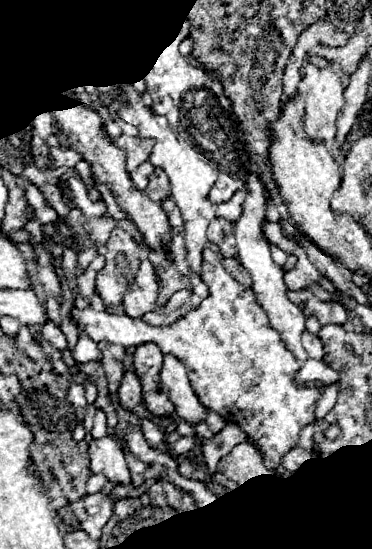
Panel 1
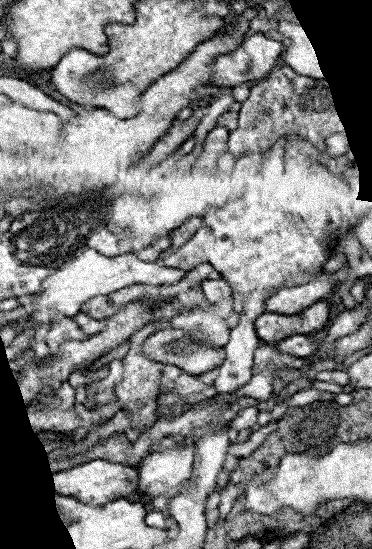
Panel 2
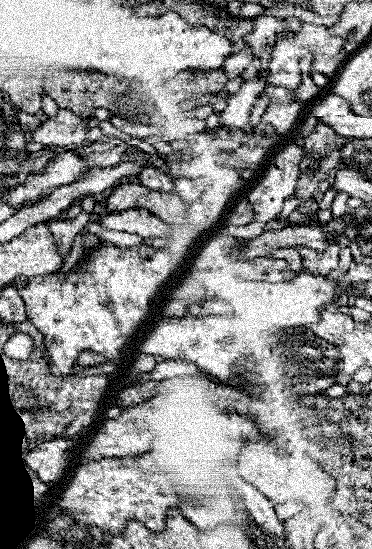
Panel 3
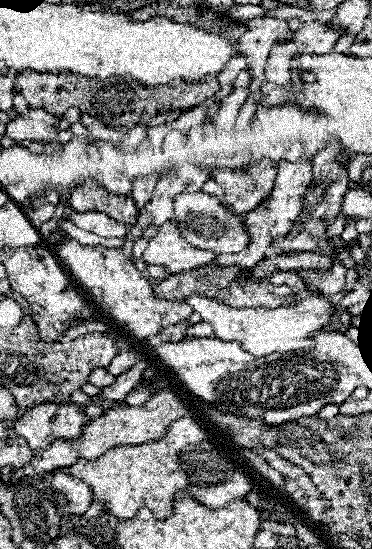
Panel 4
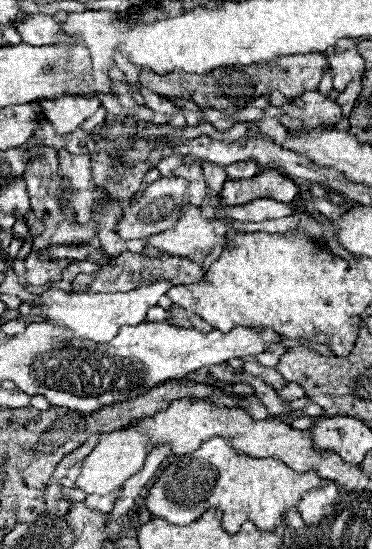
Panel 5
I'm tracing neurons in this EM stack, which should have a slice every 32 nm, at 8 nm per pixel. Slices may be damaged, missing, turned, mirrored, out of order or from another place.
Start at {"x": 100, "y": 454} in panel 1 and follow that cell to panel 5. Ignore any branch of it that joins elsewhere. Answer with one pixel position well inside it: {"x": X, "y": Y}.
{"x": 314, "y": 104}

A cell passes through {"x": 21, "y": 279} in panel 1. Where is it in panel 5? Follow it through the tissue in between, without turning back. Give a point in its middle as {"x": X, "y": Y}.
{"x": 65, "y": 114}

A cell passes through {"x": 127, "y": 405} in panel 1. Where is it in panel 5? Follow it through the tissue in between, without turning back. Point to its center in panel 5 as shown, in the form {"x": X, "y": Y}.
{"x": 247, "y": 170}

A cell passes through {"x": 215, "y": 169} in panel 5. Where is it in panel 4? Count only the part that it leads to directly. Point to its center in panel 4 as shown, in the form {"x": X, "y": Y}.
{"x": 142, "y": 191}

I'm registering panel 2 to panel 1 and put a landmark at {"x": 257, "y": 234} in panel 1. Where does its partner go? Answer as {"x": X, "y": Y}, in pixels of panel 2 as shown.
{"x": 150, "y": 209}

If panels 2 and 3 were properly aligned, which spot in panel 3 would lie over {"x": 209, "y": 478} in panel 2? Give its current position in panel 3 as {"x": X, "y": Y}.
{"x": 250, "y": 91}

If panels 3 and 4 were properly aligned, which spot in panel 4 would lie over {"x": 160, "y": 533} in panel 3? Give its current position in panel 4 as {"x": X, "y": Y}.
{"x": 168, "y": 518}

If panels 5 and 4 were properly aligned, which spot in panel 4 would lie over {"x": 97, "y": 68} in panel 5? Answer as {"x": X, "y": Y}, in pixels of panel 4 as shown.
{"x": 259, "y": 76}

